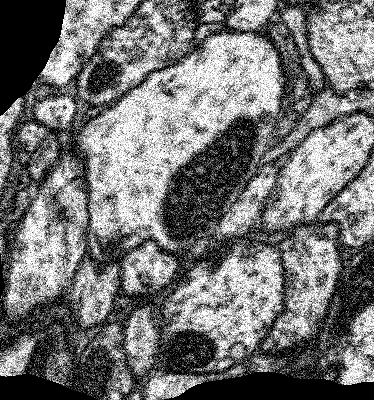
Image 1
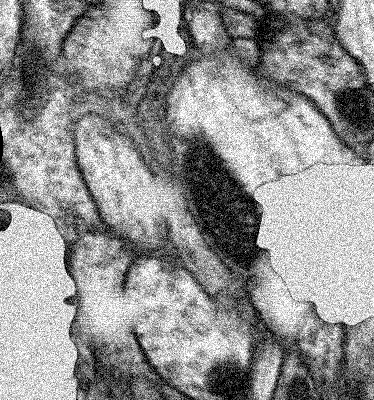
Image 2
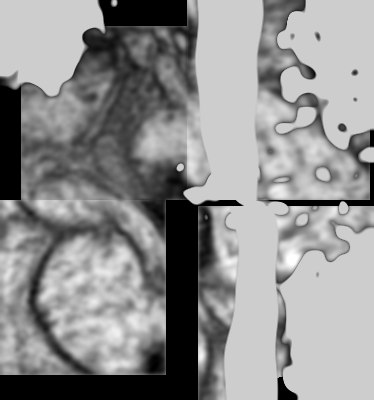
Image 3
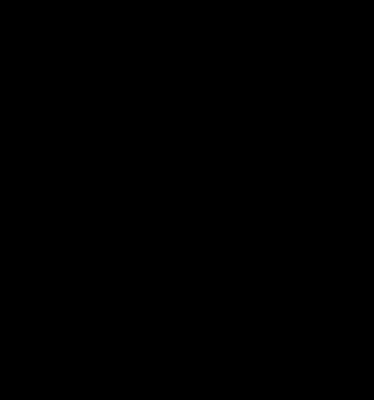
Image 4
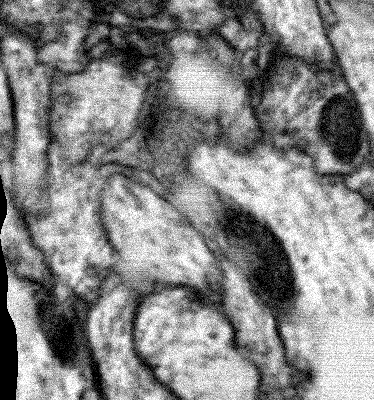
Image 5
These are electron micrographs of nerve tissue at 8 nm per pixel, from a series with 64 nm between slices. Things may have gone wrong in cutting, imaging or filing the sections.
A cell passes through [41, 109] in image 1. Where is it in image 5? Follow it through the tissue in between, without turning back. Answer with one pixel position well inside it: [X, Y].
[371, 183]

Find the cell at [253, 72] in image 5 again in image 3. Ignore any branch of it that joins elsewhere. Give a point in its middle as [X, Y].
[185, 63]

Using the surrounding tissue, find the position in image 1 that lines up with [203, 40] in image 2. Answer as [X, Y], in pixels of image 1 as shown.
[248, 28]

